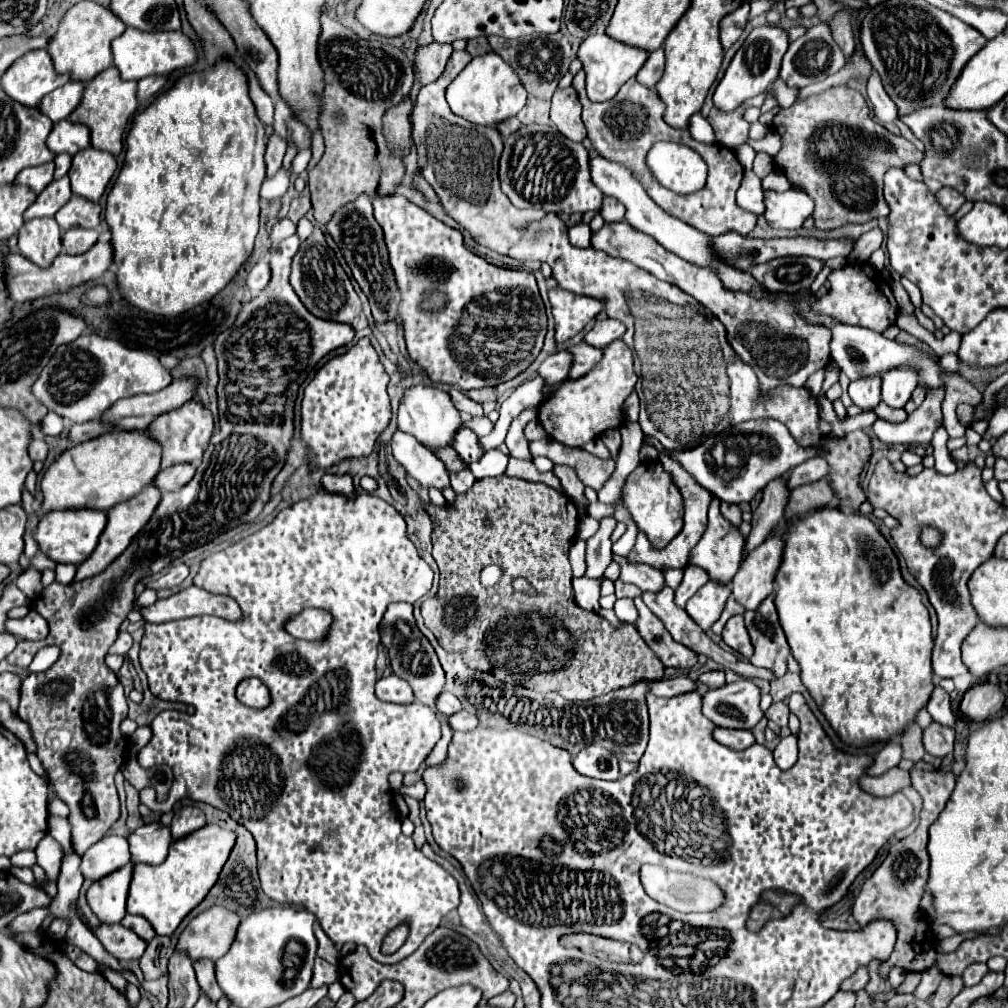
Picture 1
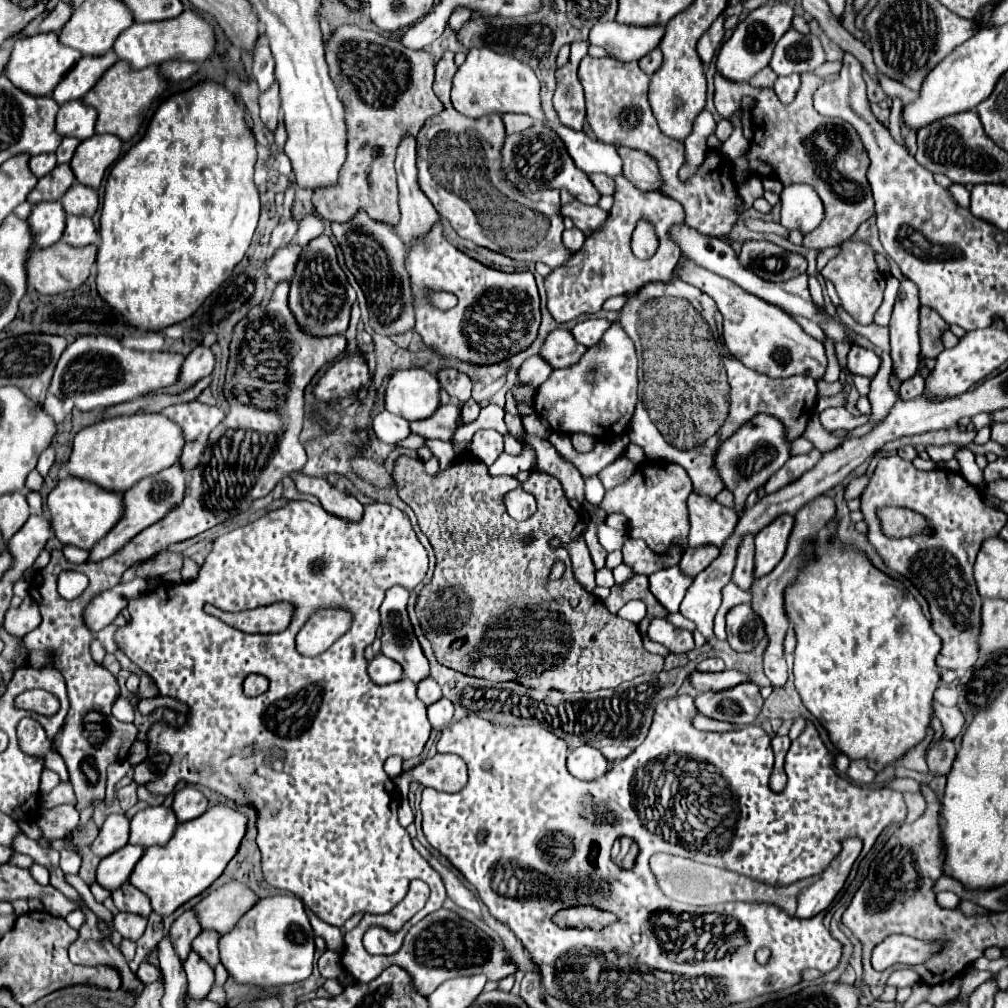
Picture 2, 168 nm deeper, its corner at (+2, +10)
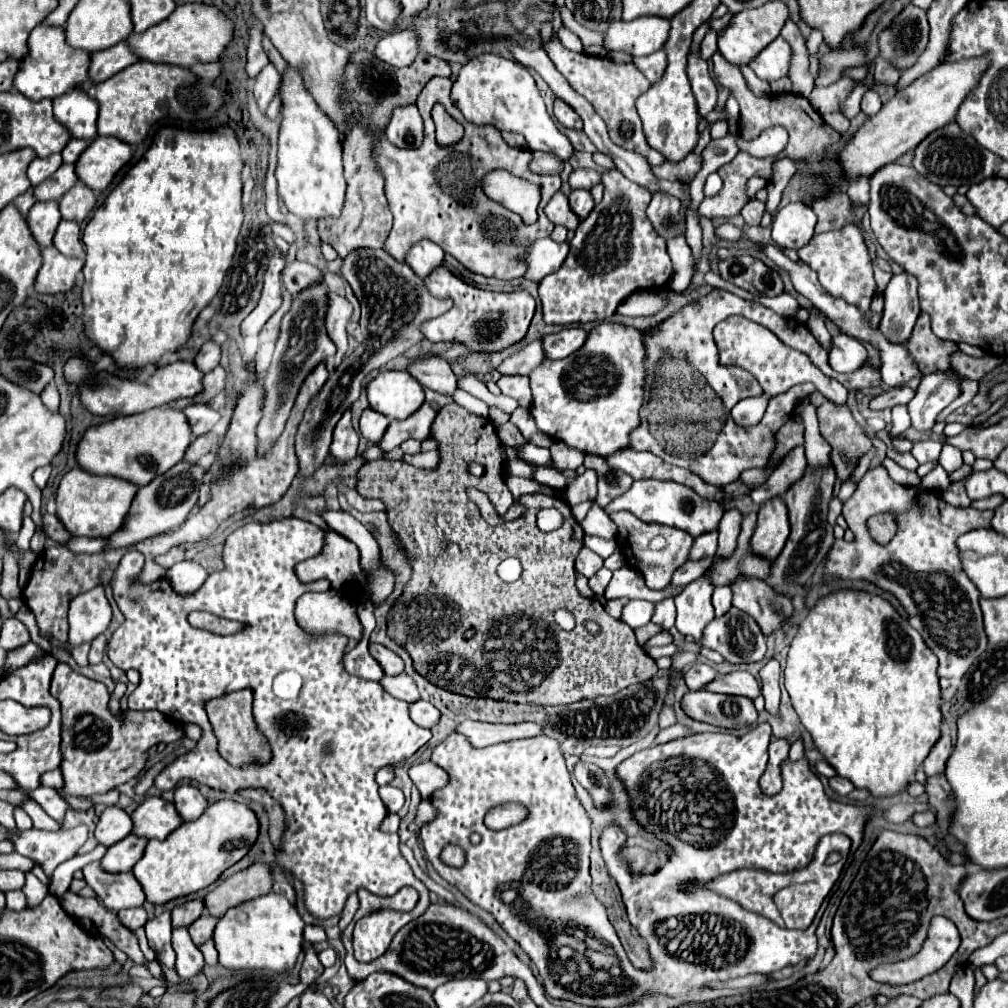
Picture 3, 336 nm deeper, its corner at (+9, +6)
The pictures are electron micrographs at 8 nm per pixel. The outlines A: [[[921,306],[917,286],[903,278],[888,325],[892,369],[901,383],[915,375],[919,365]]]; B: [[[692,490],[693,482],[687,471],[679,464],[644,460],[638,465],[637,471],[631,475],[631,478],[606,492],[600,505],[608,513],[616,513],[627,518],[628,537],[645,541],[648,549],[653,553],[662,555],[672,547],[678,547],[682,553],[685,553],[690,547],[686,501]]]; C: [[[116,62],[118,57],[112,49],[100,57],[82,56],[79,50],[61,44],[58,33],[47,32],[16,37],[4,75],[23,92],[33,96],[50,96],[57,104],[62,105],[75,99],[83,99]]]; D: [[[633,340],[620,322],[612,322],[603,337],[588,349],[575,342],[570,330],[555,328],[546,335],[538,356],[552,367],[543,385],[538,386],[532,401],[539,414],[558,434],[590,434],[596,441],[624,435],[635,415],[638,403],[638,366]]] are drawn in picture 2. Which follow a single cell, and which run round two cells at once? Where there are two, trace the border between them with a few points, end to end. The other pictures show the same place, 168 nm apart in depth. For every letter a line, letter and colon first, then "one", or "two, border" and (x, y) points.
A: one
B: one
C: two, border (82, 57), (70, 68), (54, 87), (50, 95)
D: two, border (586, 349), (580, 358), (570, 365), (552, 369)

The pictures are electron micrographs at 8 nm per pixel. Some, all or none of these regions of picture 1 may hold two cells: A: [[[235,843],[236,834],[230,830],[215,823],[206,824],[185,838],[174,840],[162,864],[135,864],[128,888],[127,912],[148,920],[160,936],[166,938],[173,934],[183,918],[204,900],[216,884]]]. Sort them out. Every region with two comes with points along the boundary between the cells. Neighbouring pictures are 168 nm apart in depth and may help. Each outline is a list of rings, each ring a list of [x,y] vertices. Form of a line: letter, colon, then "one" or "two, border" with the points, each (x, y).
A: one

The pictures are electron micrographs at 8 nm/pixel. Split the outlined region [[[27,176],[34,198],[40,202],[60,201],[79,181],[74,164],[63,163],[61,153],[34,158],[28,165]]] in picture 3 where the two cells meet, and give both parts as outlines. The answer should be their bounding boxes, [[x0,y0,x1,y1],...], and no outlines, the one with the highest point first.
[[27,153,63,187],[32,163,78,202]]

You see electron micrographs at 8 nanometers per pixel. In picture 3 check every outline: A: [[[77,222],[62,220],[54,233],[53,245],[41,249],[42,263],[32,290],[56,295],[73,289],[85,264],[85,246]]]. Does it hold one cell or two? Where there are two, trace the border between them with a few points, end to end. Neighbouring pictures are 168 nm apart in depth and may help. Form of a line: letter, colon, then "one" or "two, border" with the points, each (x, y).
A: two, border (52, 245), (65, 255), (83, 257)

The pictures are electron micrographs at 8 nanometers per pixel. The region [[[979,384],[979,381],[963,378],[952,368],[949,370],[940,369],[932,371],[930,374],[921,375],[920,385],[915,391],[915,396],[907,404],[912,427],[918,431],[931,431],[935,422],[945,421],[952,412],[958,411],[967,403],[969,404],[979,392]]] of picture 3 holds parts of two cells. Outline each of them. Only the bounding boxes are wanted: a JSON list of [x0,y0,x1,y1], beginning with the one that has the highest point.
[[907,368,964,431],[937,378,979,423]]

